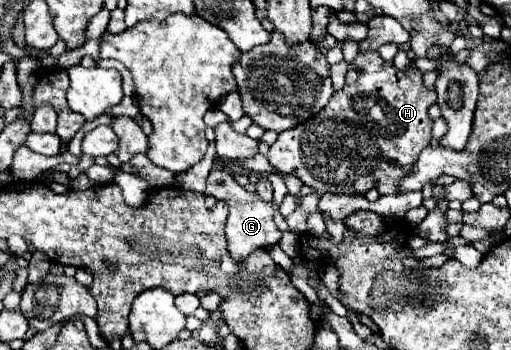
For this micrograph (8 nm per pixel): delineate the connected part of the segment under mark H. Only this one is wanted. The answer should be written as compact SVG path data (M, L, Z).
M362 52L354 58L346 74L346 86L330 98L326 108L318 112L306 124L286 130L278 136L274 146L270 146L268 160L280 172L296 174L306 186L318 190L318 194L364 194L376 188L380 194L394 194L402 176L406 176L422 148L432 140L432 120L428 118L428 108L436 102L436 90L424 86L424 74L414 62L406 70L398 70L394 62L386 62L378 52Z

